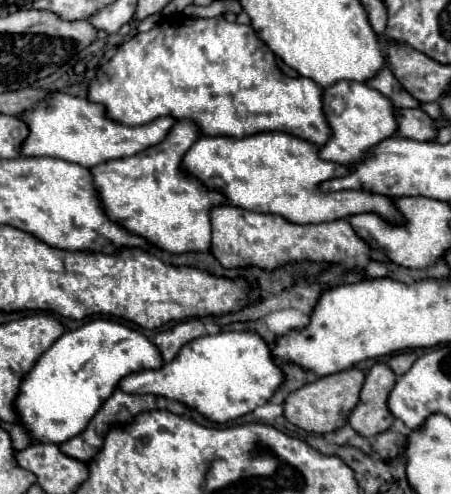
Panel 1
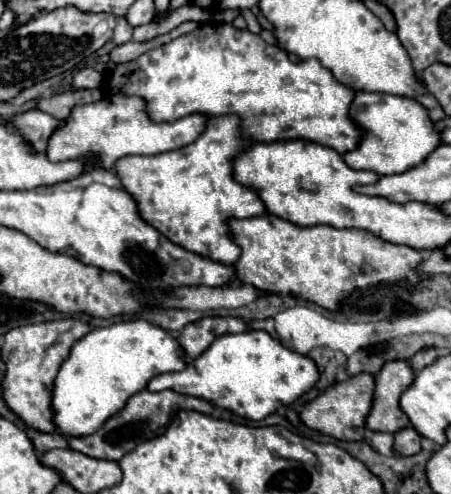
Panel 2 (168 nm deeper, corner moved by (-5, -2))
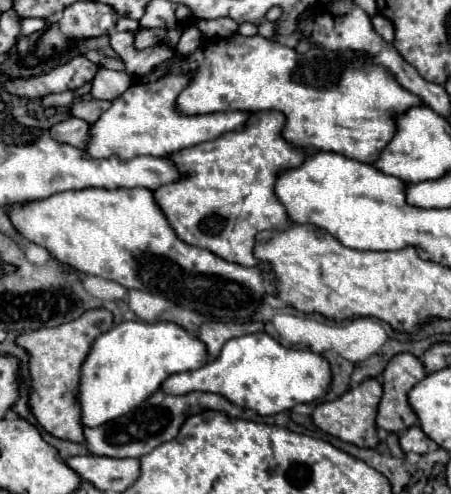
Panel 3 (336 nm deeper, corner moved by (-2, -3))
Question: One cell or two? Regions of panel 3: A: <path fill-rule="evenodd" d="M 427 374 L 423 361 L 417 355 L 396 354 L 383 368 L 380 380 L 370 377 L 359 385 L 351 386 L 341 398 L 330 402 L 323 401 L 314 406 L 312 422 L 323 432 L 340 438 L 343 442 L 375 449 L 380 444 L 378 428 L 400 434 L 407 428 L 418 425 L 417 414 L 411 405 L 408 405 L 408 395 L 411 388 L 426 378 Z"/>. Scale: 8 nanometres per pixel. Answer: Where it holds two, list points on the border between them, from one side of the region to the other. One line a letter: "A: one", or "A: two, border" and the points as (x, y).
A: two, border (380, 379), (382, 395), (375, 417), (375, 424), (378, 427)

